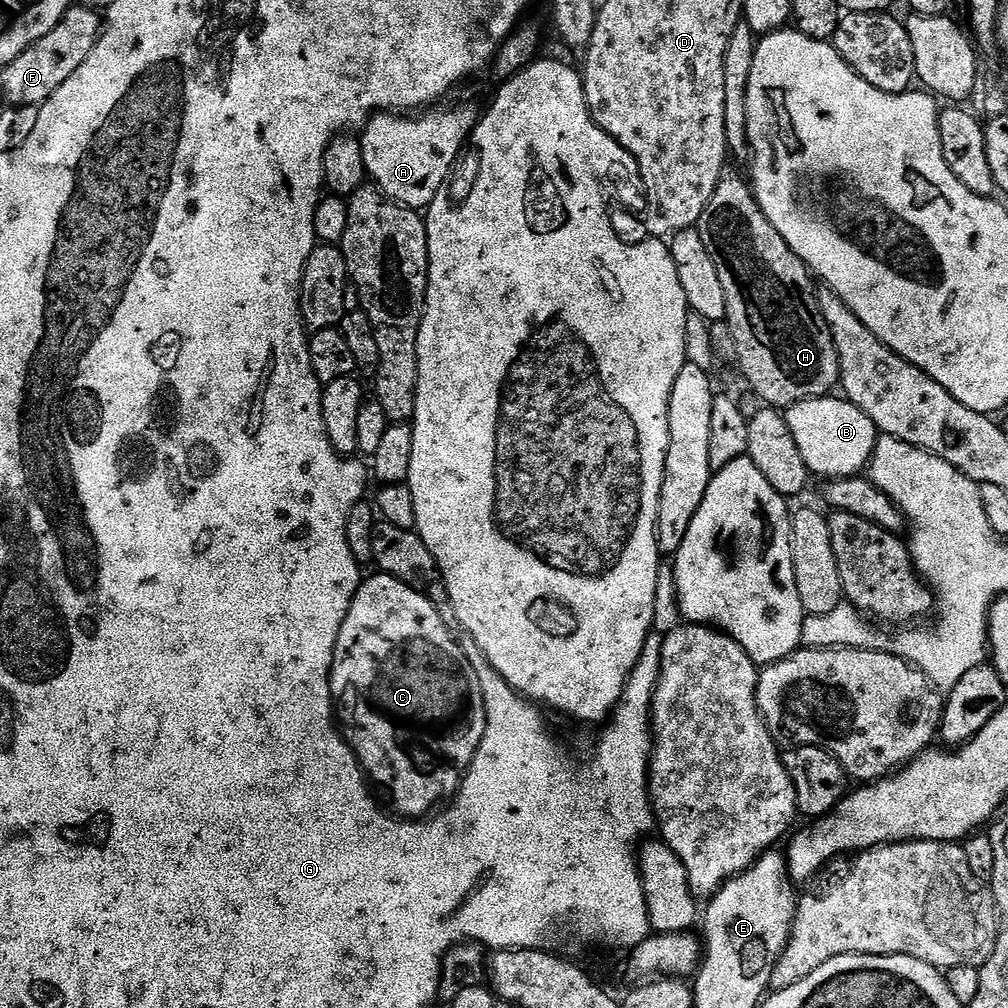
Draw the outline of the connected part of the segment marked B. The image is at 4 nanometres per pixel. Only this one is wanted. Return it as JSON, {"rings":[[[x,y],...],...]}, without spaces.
{"rings":[[[829,394],[803,400],[790,405],[784,412],[784,420],[790,426],[790,434],[794,434],[794,443],[802,453],[809,473],[813,477],[824,476],[825,481],[861,475],[871,461],[878,439],[874,422],[870,422],[858,406],[837,396]]]}

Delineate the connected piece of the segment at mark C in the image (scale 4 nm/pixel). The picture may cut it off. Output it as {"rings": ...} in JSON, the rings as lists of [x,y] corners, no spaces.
{"rings":[[[375,575],[369,580],[368,577],[361,579],[360,588],[354,594],[354,602],[350,602],[346,622],[342,622],[342,630],[338,630],[338,642],[334,646],[334,662],[332,663],[334,716],[338,721],[344,741],[351,746],[352,753],[356,755],[356,761],[363,768],[365,777],[374,785],[375,791],[379,793],[382,800],[382,795],[384,795],[383,803],[397,817],[424,818],[435,813],[441,805],[455,797],[460,790],[460,783],[464,781],[464,776],[468,773],[468,767],[474,762],[474,756],[478,754],[480,743],[486,734],[486,706],[482,698],[482,686],[478,686],[478,674],[474,674],[474,666],[470,666],[466,654],[462,654],[459,639],[454,635],[453,629],[446,627],[442,622],[438,610],[432,605],[427,595],[389,576]]]}

